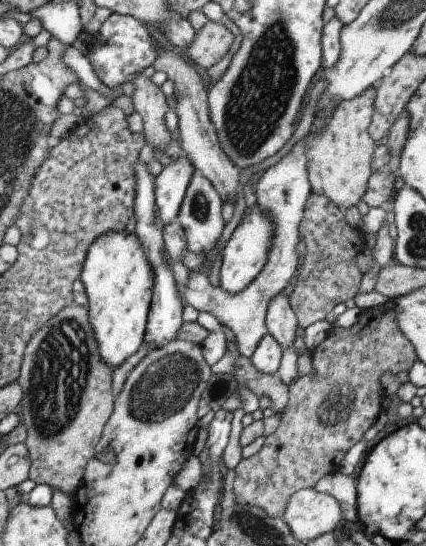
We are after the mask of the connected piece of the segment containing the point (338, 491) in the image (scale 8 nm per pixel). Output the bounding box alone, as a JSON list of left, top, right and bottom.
[314,471,358,523]

